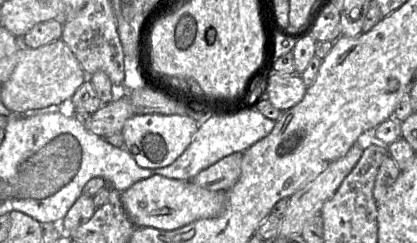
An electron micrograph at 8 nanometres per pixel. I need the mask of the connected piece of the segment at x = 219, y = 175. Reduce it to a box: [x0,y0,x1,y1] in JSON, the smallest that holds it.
[192,152,242,191]

